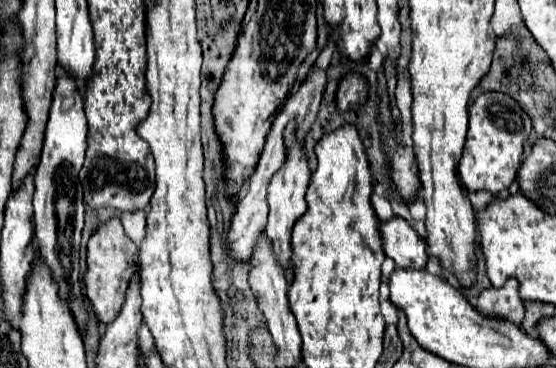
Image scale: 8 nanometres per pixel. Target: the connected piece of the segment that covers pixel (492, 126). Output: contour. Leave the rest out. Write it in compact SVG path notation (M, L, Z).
M497 91L481 93L469 105L469 133L463 157L457 167L463 187L467 191L483 191L483 189L491 193L505 191L517 177L525 141L531 131L533 131L531 117L519 107L515 99Z

